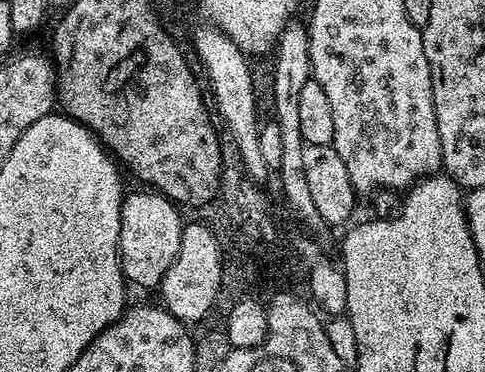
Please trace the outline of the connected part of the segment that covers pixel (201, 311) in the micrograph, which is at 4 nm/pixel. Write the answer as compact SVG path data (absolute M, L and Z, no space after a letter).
M202 222L184 223L177 258L173 258L173 266L169 266L157 289L158 295L163 295L162 307L184 322L203 320L210 314L222 284L225 284L225 261L220 237Z

